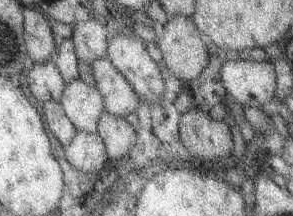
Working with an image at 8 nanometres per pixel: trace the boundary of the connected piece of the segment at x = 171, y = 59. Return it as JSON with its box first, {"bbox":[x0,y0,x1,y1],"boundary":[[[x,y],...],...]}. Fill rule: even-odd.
{"bbox":[155,16,208,81],"boundary":[[[174,16],[164,23],[162,35],[155,44],[161,53],[166,69],[182,81],[196,79],[208,61],[208,42],[200,35],[190,16]]]}

